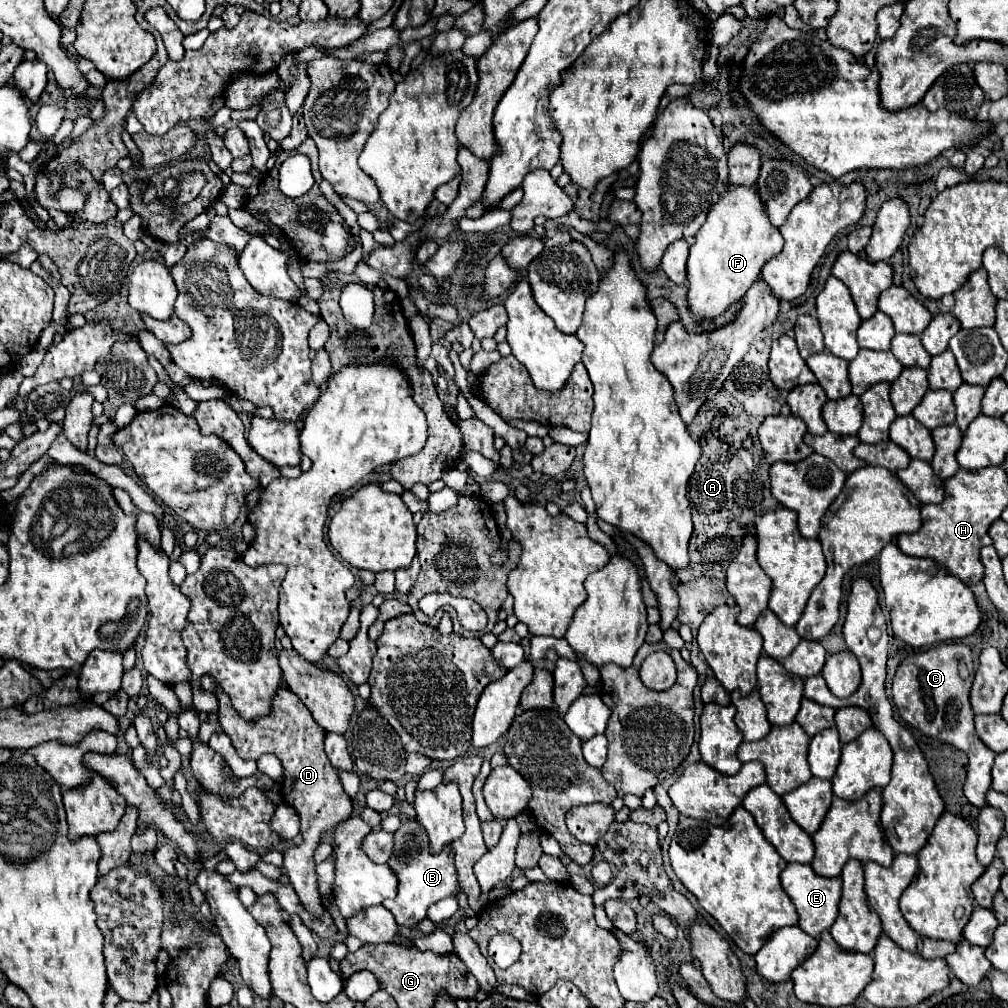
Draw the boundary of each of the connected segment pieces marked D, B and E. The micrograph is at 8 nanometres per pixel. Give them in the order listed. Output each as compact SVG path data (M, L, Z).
M217 685L215 695L219 701L219 721L223 731L231 737L233 747L245 760L257 761L263 753L273 753L281 765L283 765L283 783L281 783L281 795L283 801L295 809L301 823L301 835L303 843L287 850L284 854L283 867L285 873L291 879L291 885L295 893L299 895L299 901L305 905L305 909L313 915L321 915L325 911L321 897L317 893L317 875L315 875L315 863L313 863L313 851L319 845L319 839L325 831L333 829L339 821L345 821L351 811L353 803L349 795L345 795L343 785L339 783L339 777L335 775L325 751L323 751L323 737L325 731L317 727L313 717L309 715L309 709L299 701L299 697L287 689L279 687L271 699L271 711L269 715L257 717L253 721L243 719L231 705L229 695Z
M409 819L401 825L401 829L395 833L395 853L389 859L389 867L397 871L399 879L399 891L393 901L385 901L383 905L395 915L395 921L403 927L415 929L419 921L427 917L429 905L453 897L453 887L461 891L457 883L457 871L453 871L453 859L449 859L449 847L445 851L439 851L437 855L429 853L429 839L425 839L425 831L417 827L415 819Z
M789 863L783 873L781 873L781 883L785 893L789 895L791 903L795 905L799 913L799 927L819 939L825 929L829 929L835 923L835 917L839 913L839 899L841 899L841 877L821 877L817 875L811 865L801 865L801 863Z

